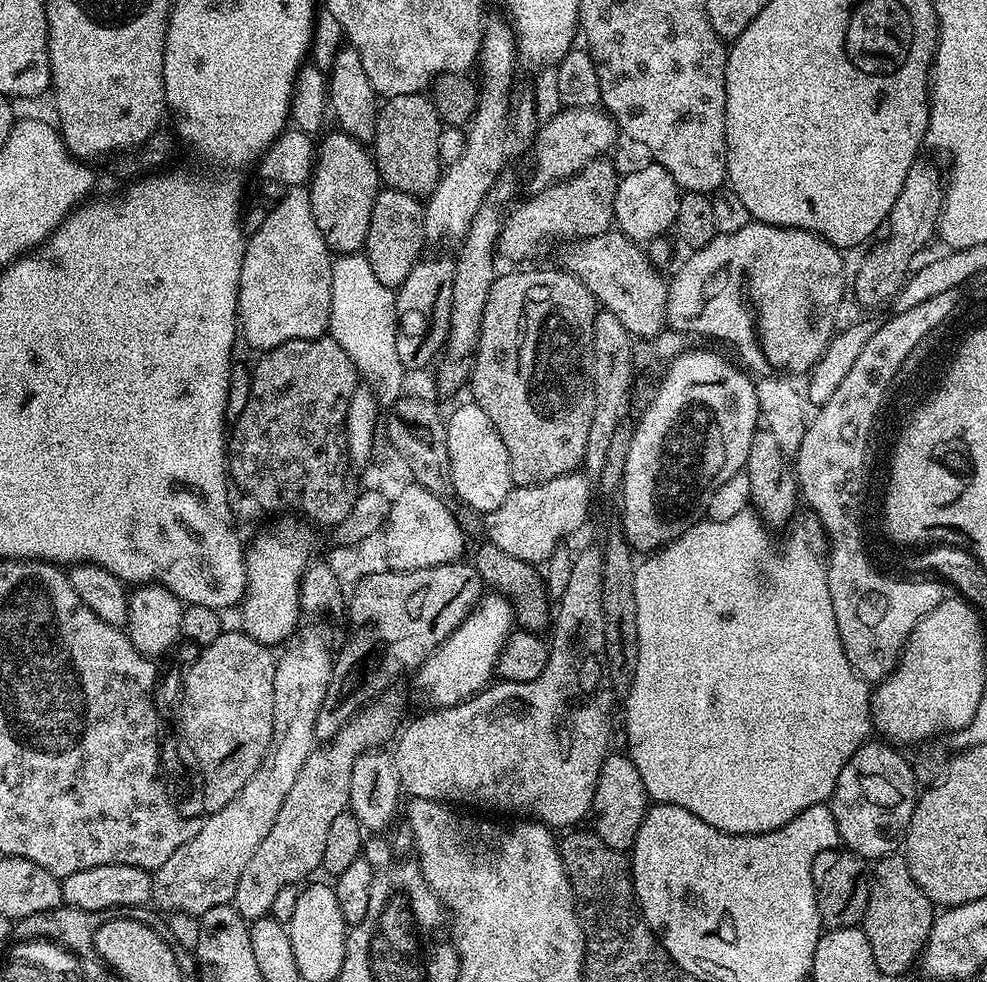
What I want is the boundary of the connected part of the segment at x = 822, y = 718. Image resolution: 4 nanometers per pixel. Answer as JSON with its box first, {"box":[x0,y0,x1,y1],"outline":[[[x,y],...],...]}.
{"box":[622,510,873,836],"outline":[[[747,510],[740,514],[734,515],[725,521],[716,521],[711,518],[704,518],[699,522],[693,523],[691,528],[684,531],[684,535],[678,537],[672,544],[660,549],[659,552],[649,555],[644,565],[642,563],[636,569],[634,578],[634,599],[637,602],[637,669],[634,671],[633,685],[630,686],[629,696],[622,703],[624,709],[624,732],[628,735],[627,755],[632,757],[634,766],[638,766],[638,774],[642,774],[642,782],[646,786],[649,797],[657,804],[673,804],[682,806],[682,810],[690,810],[702,822],[714,826],[719,832],[729,832],[735,836],[753,836],[759,832],[772,832],[776,828],[786,826],[802,810],[806,810],[815,804],[823,804],[831,801],[838,774],[842,774],[842,766],[856,753],[860,747],[869,739],[868,731],[873,731],[872,706],[870,703],[870,684],[859,676],[850,666],[846,658],[846,650],[842,650],[842,638],[838,634],[838,622],[834,622],[834,606],[830,598],[828,589],[828,574],[825,565],[818,557],[812,553],[812,548],[804,540],[788,540],[785,544],[776,545],[768,535],[769,529],[763,520],[755,511]]]}

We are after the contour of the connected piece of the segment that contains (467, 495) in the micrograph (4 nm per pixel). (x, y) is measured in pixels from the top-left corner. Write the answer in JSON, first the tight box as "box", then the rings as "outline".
{"box":[446,402,513,514],"outline":[[[467,402],[456,408],[446,420],[446,446],[450,454],[451,489],[464,504],[469,504],[479,514],[498,510],[513,490],[510,454],[506,454],[506,442],[502,442],[494,422],[486,410],[475,402]]]}

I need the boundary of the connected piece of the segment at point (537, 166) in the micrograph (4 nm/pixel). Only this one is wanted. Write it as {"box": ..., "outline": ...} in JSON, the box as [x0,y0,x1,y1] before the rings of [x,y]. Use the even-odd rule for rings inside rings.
{"box":[530,107,618,193],"outline":[[[599,107],[582,108],[577,111],[576,118],[570,118],[571,113],[566,110],[560,110],[557,116],[552,116],[548,121],[539,125],[536,138],[530,145],[532,151],[532,189],[533,193],[540,192],[544,188],[549,188],[552,184],[557,184],[560,180],[566,180],[576,172],[581,172],[591,160],[601,159],[616,144],[618,129],[616,121],[608,115],[607,111]]]}

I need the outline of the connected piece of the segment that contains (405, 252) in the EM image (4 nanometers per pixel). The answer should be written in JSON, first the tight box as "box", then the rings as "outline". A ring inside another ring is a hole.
{"box":[362,187,424,290],"outline":[[[381,187],[380,193],[374,198],[374,210],[370,210],[370,230],[362,249],[378,280],[393,290],[403,285],[410,270],[421,259],[423,252],[420,251],[424,247],[424,204],[402,190]]]}

